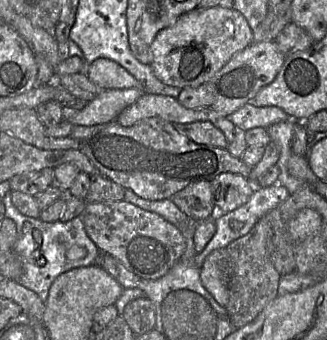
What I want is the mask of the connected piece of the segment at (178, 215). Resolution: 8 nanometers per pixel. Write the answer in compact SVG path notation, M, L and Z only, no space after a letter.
M125 189L124 201L162 216L179 229L183 226L187 227L188 229L192 229L192 226L197 224L197 221L191 219L184 212L182 212L174 204L172 199L149 200L140 197L130 189Z

